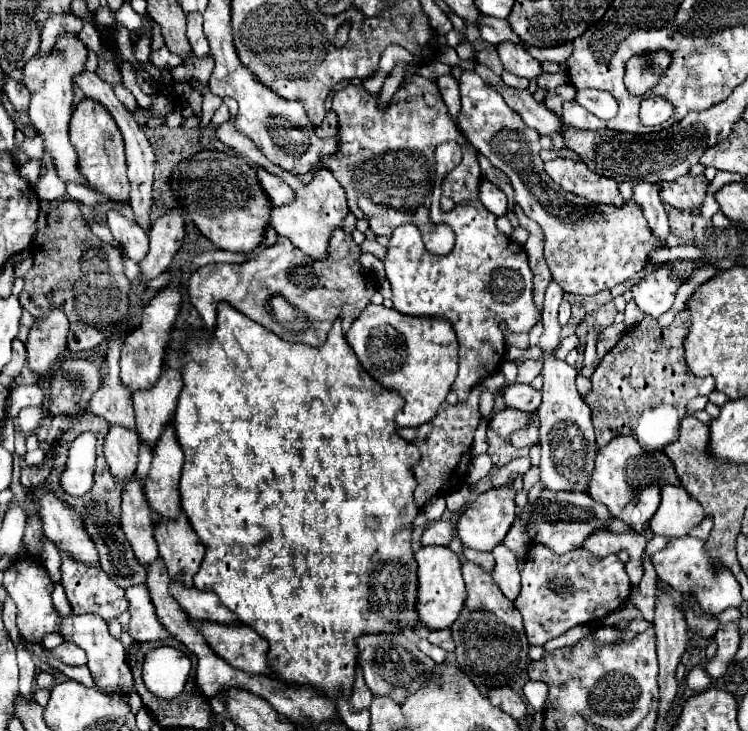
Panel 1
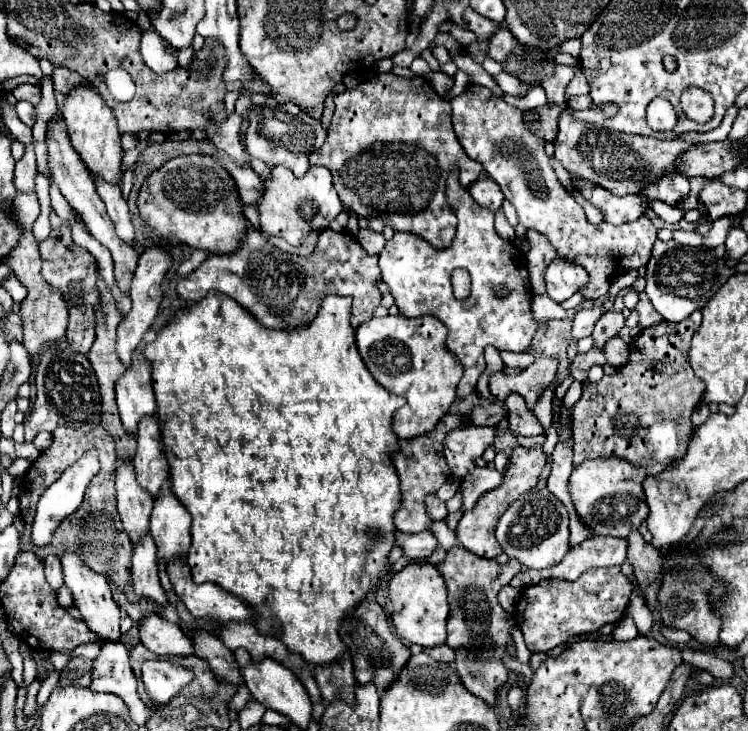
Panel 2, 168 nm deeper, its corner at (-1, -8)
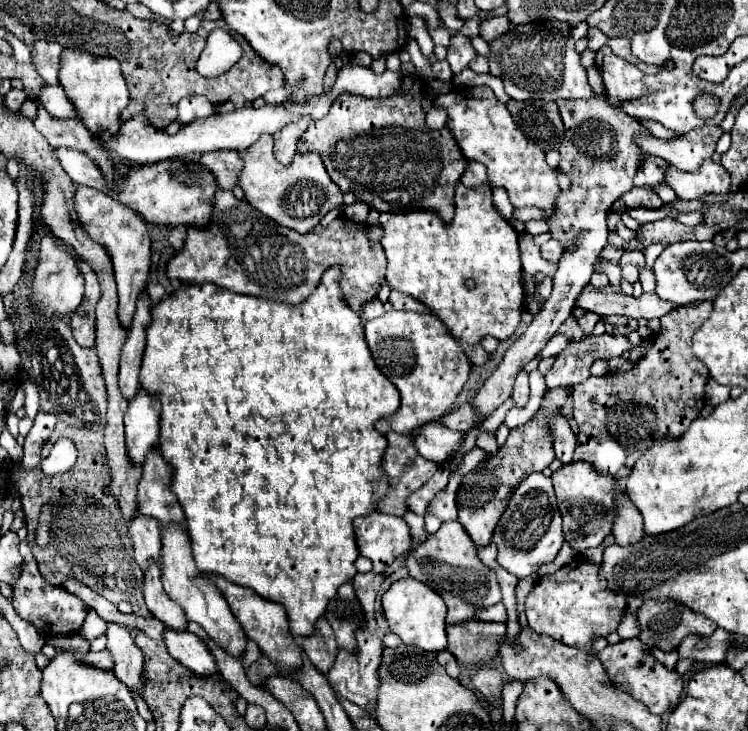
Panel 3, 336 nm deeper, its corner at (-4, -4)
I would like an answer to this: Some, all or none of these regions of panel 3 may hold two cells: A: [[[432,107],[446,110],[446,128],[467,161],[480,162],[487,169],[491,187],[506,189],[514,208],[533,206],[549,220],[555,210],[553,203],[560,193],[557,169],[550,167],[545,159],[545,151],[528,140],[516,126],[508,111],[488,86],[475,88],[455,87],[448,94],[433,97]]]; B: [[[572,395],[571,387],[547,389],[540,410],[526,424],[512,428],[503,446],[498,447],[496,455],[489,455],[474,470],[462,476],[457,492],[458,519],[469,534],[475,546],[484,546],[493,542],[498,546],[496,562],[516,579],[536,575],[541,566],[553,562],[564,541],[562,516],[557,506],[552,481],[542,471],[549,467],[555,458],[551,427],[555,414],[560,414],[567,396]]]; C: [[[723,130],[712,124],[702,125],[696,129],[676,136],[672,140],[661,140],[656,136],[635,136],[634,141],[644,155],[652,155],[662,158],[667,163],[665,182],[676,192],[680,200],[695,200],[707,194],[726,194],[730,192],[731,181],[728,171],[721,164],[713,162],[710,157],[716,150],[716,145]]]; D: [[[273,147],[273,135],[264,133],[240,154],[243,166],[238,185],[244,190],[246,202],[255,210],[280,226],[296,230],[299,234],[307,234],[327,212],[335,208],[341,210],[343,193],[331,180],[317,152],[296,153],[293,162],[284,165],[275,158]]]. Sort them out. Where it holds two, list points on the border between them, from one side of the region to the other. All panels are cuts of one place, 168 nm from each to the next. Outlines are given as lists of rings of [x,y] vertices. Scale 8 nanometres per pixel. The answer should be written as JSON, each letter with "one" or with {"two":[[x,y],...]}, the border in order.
{"A":"one","B":{"two":[[541,473],[539,471],[530,473],[515,488],[491,533],[493,541]]},"C":{"two":[[709,159],[693,171],[684,171],[673,165],[667,165]]},"D":"one"}

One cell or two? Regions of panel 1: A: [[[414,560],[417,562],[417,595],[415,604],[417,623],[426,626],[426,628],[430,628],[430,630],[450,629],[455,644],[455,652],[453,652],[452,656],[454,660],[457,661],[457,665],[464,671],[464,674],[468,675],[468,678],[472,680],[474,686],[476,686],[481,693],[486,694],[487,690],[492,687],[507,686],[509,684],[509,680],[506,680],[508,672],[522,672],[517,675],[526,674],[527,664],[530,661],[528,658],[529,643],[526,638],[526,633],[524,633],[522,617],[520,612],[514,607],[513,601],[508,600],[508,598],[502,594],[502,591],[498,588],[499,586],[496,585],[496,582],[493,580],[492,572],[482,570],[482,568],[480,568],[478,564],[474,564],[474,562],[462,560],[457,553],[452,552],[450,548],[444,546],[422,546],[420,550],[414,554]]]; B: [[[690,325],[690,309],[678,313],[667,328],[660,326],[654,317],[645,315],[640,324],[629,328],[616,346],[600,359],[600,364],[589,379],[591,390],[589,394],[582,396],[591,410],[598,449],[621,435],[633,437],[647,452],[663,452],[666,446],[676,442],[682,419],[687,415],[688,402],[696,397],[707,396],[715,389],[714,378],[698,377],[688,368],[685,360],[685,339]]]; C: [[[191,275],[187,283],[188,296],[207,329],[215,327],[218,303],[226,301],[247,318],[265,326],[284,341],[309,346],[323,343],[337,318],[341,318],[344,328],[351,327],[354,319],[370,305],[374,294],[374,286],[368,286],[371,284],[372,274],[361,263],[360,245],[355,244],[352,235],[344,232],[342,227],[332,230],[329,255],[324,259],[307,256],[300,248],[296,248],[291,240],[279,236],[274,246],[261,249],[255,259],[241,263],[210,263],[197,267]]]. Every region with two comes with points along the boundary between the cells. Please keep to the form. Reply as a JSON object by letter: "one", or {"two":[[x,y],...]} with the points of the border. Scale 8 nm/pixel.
{"A":{"two":[[462,560],[460,571],[465,588],[463,606],[450,628]]},"B":"one","C":"one"}

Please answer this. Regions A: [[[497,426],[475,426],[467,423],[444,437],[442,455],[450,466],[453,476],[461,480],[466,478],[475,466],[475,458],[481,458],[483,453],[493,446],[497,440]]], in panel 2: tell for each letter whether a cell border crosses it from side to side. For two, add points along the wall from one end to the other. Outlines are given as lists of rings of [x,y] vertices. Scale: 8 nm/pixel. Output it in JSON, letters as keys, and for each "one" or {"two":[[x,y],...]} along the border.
{"A":"one"}

